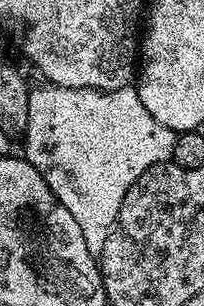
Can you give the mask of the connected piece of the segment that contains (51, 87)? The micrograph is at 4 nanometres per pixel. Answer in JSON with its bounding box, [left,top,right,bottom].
[24,82,178,256]

